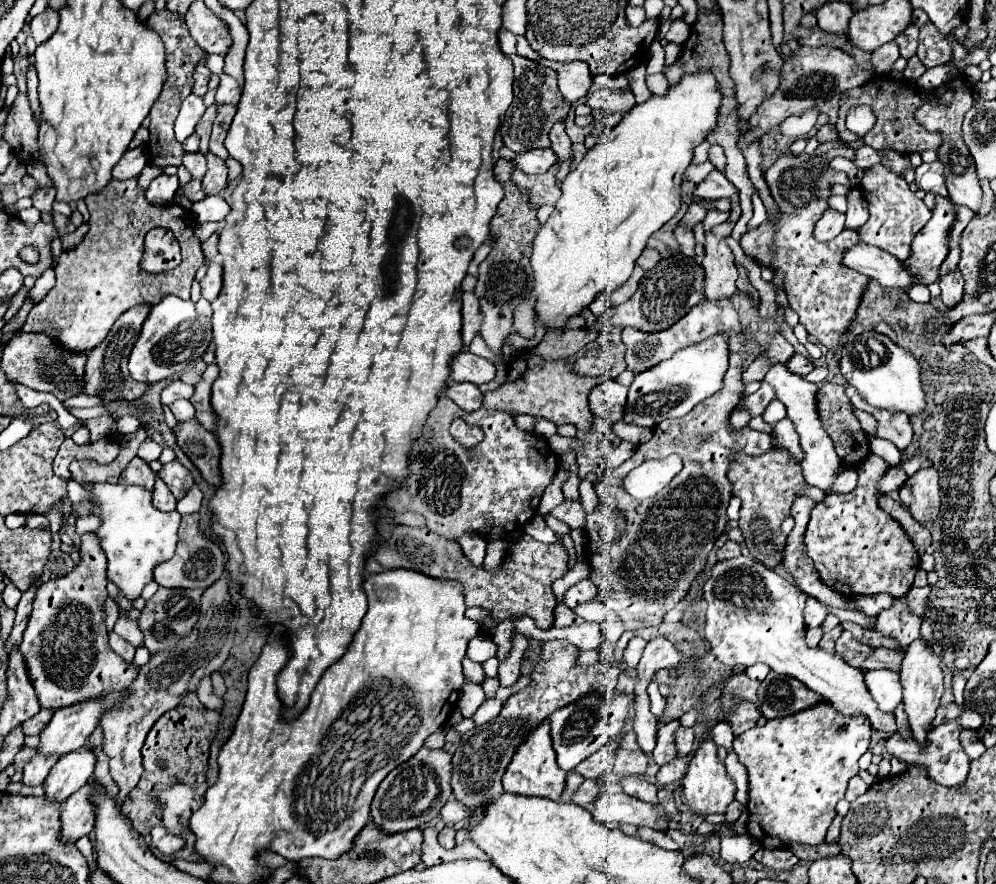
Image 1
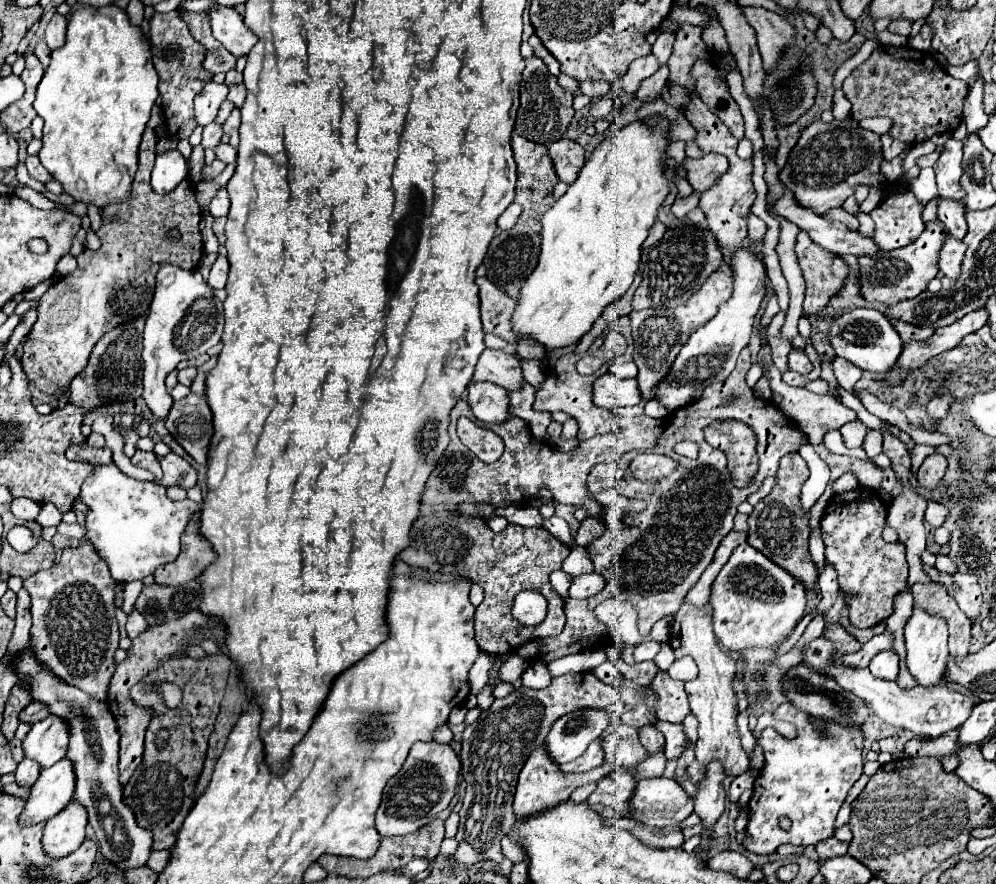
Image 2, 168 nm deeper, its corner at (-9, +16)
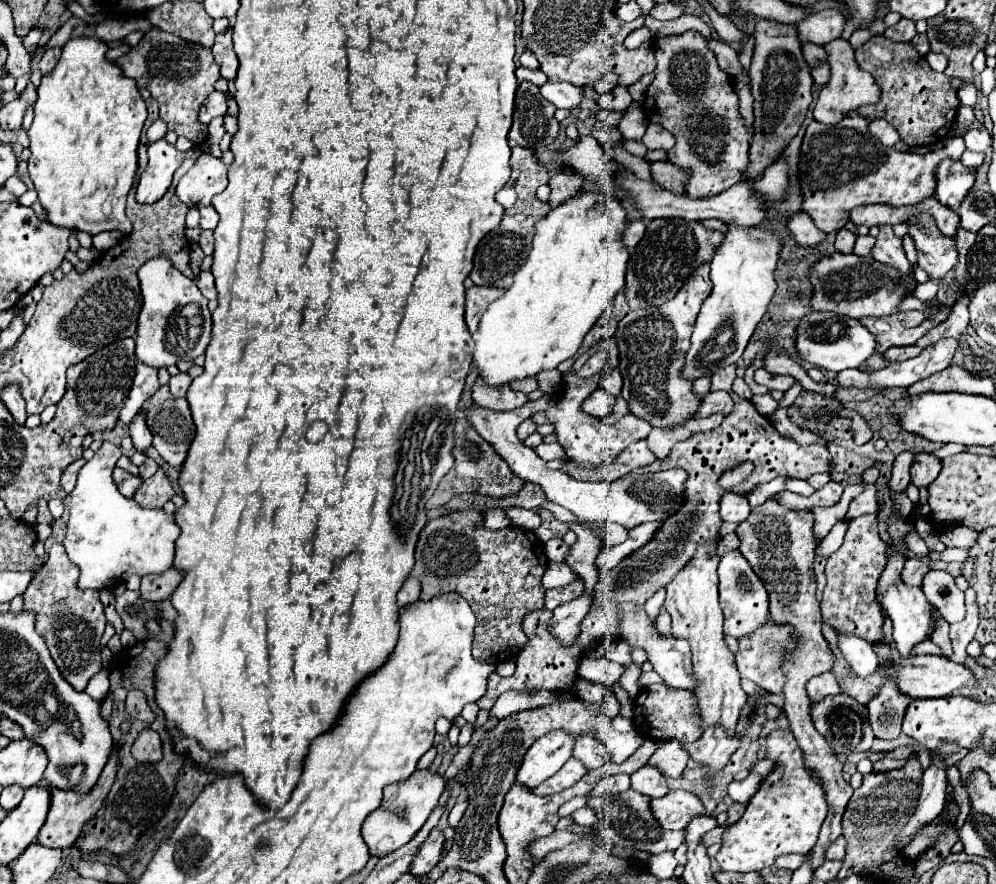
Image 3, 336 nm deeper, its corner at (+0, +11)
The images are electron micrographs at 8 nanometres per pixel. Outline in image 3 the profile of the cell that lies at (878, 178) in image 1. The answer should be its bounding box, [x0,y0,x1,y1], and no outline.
[871,225,911,273]

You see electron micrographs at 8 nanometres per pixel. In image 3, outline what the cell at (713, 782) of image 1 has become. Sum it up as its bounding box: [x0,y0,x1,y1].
[665,545,747,737]

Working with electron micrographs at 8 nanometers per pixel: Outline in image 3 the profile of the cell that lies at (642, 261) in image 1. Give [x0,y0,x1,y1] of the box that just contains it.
[625,221,647,251]

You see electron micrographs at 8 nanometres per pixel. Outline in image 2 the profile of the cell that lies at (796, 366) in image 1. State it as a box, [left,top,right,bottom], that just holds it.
[788,348,812,374]

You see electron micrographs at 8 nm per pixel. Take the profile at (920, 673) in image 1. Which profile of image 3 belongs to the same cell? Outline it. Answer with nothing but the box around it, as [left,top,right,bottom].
[883,585,931,659]

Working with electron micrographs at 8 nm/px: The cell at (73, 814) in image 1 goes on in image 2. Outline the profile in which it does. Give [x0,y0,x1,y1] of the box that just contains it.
[42,802,88,858]

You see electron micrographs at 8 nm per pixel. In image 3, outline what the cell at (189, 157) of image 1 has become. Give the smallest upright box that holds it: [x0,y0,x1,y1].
[177,153,227,207]

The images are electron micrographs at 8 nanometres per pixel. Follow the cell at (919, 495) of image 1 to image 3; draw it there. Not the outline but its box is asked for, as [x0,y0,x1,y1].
[911,453,941,487]

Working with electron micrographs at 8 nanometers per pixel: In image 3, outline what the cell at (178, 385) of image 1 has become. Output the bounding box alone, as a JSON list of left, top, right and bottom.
[169,373,191,397]

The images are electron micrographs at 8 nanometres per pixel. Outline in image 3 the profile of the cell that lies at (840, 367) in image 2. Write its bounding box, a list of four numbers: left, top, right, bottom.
[837,339,959,387]

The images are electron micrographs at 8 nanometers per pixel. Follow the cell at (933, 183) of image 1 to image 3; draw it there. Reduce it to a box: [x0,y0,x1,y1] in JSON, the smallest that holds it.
[935,159,975,209]

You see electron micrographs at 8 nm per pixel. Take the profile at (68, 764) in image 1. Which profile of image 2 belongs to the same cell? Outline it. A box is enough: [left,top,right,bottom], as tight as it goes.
[18,758,74,824]

